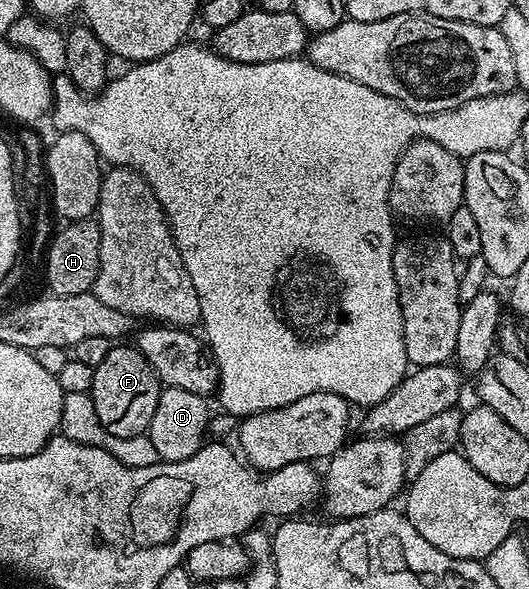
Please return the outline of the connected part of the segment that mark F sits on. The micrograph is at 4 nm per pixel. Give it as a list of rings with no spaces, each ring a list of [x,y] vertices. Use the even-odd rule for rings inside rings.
[[[133,345],[112,346],[105,361],[97,365],[93,373],[93,385],[90,397],[93,409],[97,409],[97,417],[113,437],[137,437],[148,430],[153,421],[154,410],[161,390],[161,384],[149,361]]]

